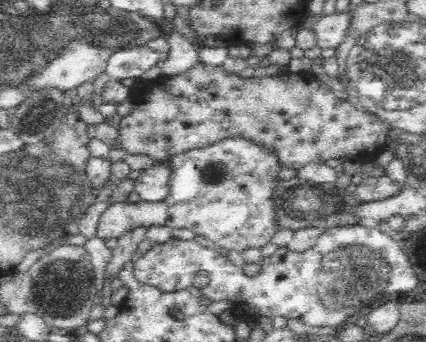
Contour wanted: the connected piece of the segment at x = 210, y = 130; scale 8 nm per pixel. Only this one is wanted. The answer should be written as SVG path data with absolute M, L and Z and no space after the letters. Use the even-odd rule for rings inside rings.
M199 63L195 68L192 68L191 71L183 72L181 75L175 75L175 77L169 77L161 87L155 87L155 81L149 81L149 91L151 92L143 93L144 101L142 103L136 103L135 109L121 118L116 143L129 153L145 154L152 157L153 160L164 163L167 163L169 158L173 157L176 153L181 153L193 148L207 147L219 143L219 141L225 141L225 139L246 139L253 145L257 145L265 151L272 153L277 158L281 167L292 168L293 166L305 165L309 162L325 163L325 161L329 161L329 159L339 159L343 161L344 159L357 157L357 155L361 155L361 153L363 153L363 155L373 155L373 153L377 153L377 149L379 149L383 143L388 143L388 137L391 134L391 128L387 126L386 123L376 119L376 117L361 109L353 101L350 85L345 86L345 91L348 92L351 98L342 100L333 94L334 92L327 84L317 79L309 81L309 79L305 79L305 77L301 77L299 74L283 73L276 76L265 76L263 78L239 78L237 74L227 73L221 70L220 67L212 67Z

